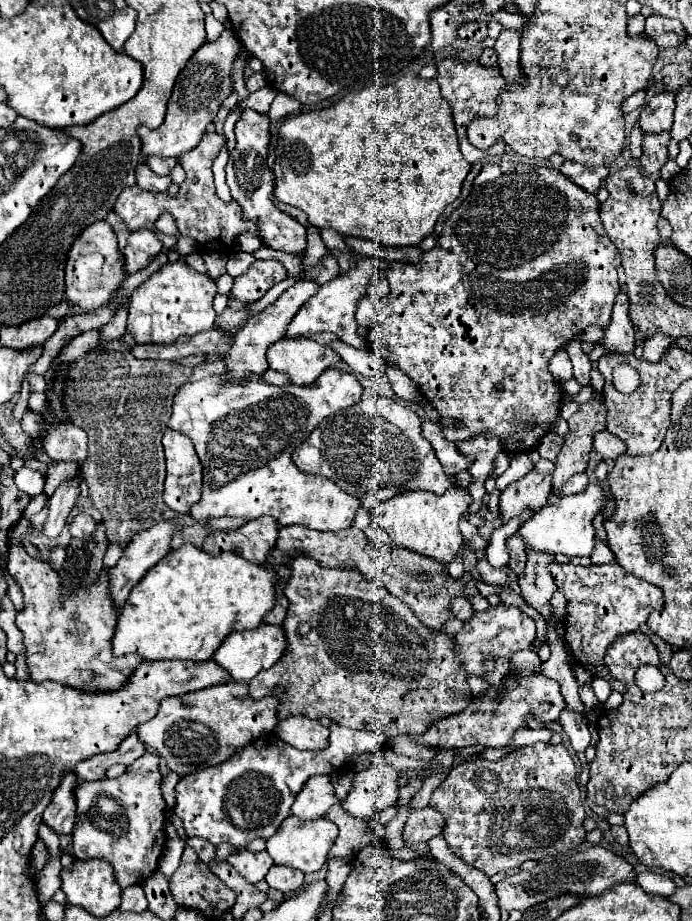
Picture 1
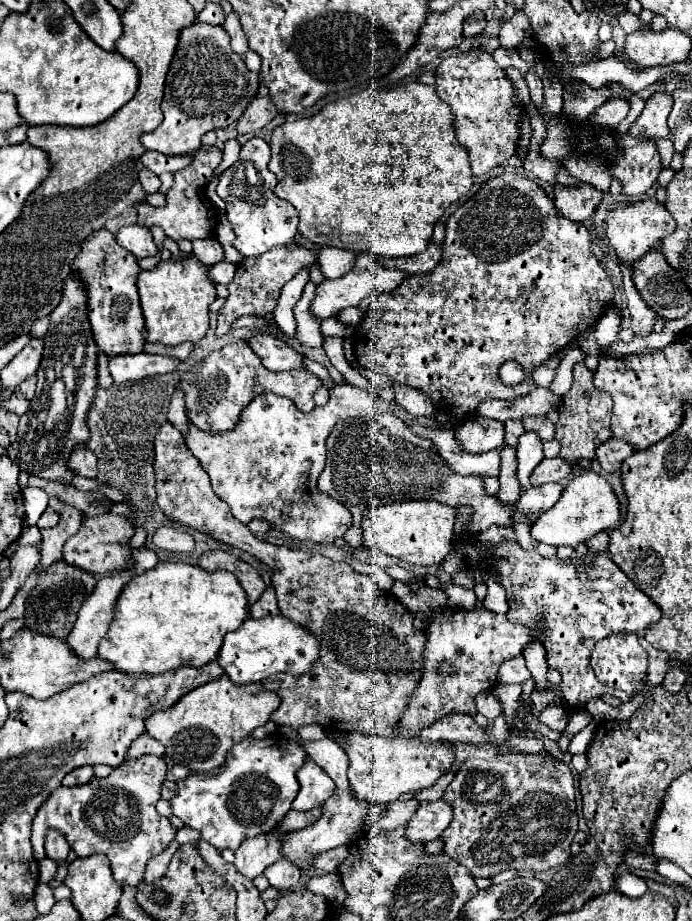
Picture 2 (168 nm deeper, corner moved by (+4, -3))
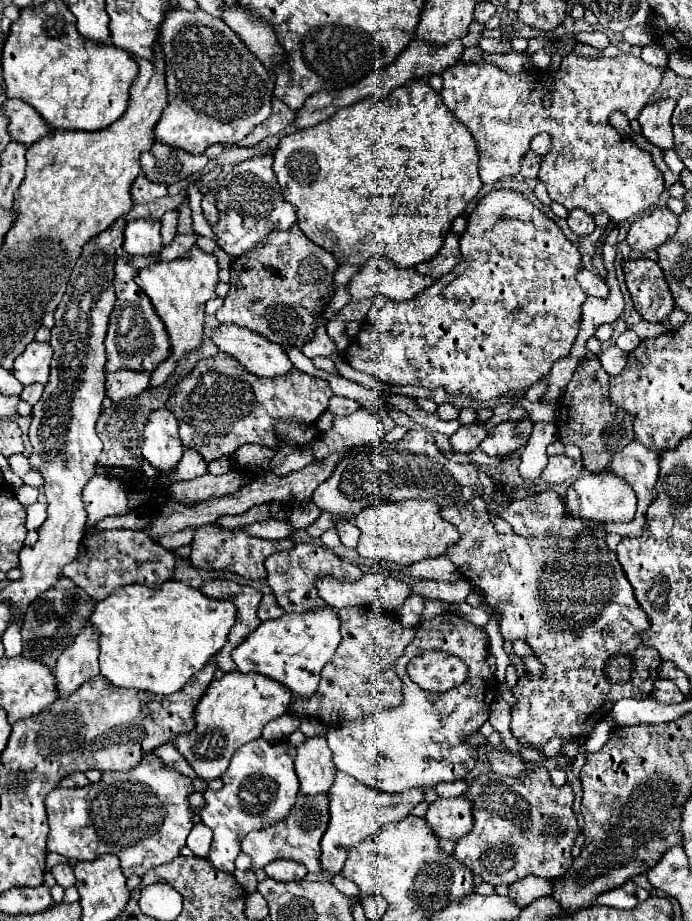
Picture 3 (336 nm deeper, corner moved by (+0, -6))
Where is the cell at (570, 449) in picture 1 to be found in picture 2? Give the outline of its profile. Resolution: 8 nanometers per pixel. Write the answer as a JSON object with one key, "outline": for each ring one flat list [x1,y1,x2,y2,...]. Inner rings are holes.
{"outline":[[584,362,574,364,574,382,572,388,562,396,558,406,558,422,556,422,556,440,560,442,562,450,560,456,576,466,578,458,592,460,596,456,596,448,612,438,610,430,610,414,612,414,612,398,606,392,600,392,594,386,594,374,586,368]]}

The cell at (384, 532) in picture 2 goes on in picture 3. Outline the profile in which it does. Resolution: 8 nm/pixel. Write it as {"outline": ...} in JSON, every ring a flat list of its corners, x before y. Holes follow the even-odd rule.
{"outline":[[432,501,380,503,364,509,358,517,354,517,354,523,360,529,360,541,356,551,362,557,394,561,400,565,442,557,446,549,460,539,456,527,440,517,440,507]]}

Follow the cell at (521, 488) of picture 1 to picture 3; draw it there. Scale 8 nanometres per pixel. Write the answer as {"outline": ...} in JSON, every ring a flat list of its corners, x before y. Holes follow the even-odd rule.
{"outline":[[554,455,554,457,550,457,548,467,542,471,542,479,552,485,560,485,566,481,572,483,580,477,582,469,584,469,582,461,574,461,566,455]]}

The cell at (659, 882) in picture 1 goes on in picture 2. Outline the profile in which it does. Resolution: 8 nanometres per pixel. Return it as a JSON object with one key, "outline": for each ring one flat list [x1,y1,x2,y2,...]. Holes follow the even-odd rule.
{"outline":[[622,872,616,880,616,892,628,898,640,898,646,892,646,882,632,872]]}

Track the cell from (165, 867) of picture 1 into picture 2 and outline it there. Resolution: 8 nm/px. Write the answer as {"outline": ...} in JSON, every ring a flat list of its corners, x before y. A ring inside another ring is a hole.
{"outline":[[184,826,184,828,180,828,180,830,178,830,176,840,178,840,180,844,196,844,196,842,200,842,200,840,202,840,202,834,200,834,198,830,194,830,194,828]]}

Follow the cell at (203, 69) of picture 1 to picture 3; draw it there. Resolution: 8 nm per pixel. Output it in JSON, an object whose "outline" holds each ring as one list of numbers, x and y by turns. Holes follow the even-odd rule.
{"outline":[[174,9,166,15,160,35,166,55,168,107,154,127,154,141,200,155,208,145,242,141,270,115,274,81,222,19,202,9,194,13]]}

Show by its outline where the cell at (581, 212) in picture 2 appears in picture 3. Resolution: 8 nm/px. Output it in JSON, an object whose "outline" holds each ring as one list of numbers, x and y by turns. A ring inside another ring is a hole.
{"outline":[[574,209,568,213,566,217,568,221,568,227,576,233,576,235,588,235,594,231,596,223,594,223,594,217,588,213,588,211,582,211,582,209]]}

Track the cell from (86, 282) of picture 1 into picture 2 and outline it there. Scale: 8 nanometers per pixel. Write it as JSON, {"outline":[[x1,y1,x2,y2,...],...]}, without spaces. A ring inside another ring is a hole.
{"outline":[[102,228,90,234,90,238,82,244,82,252,78,254,78,260,74,260,72,272,78,272,80,280,88,288,88,316,100,352,110,358,144,352,144,316,136,290,136,276,140,272,138,260,122,246,118,246,114,234]]}

